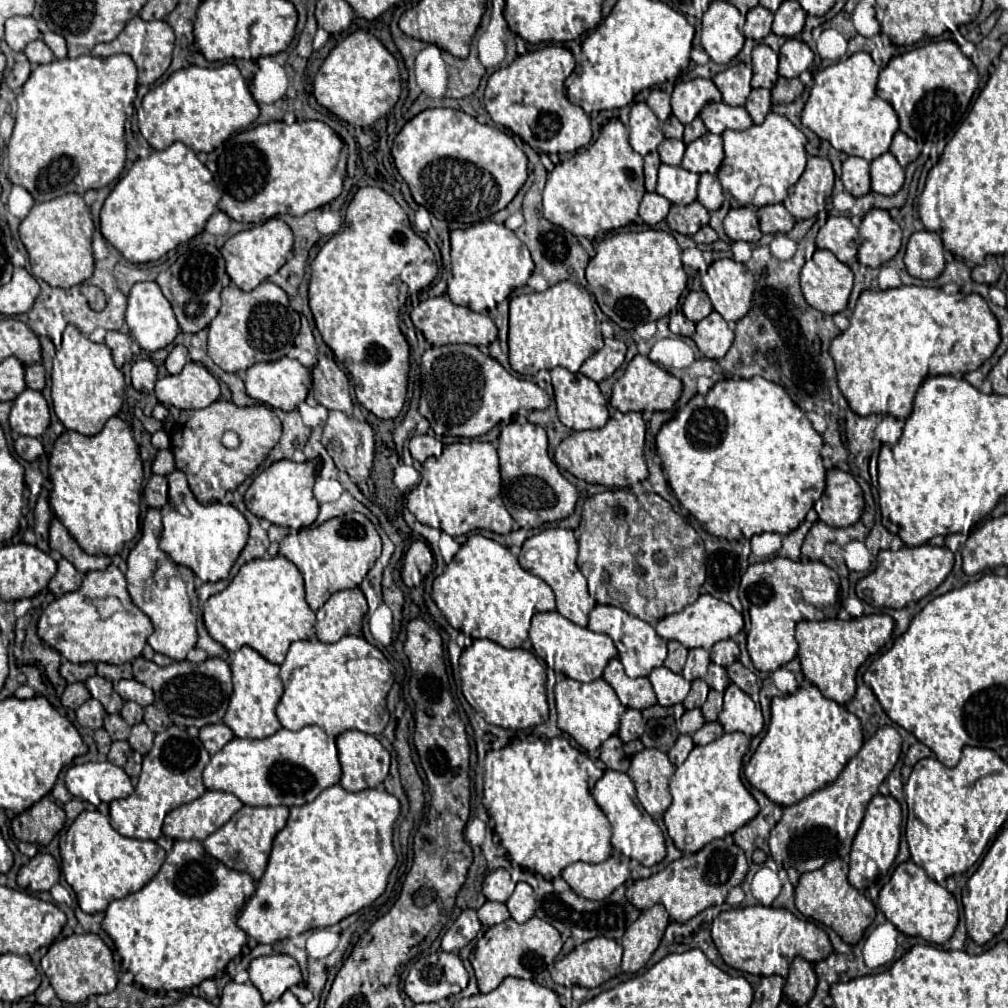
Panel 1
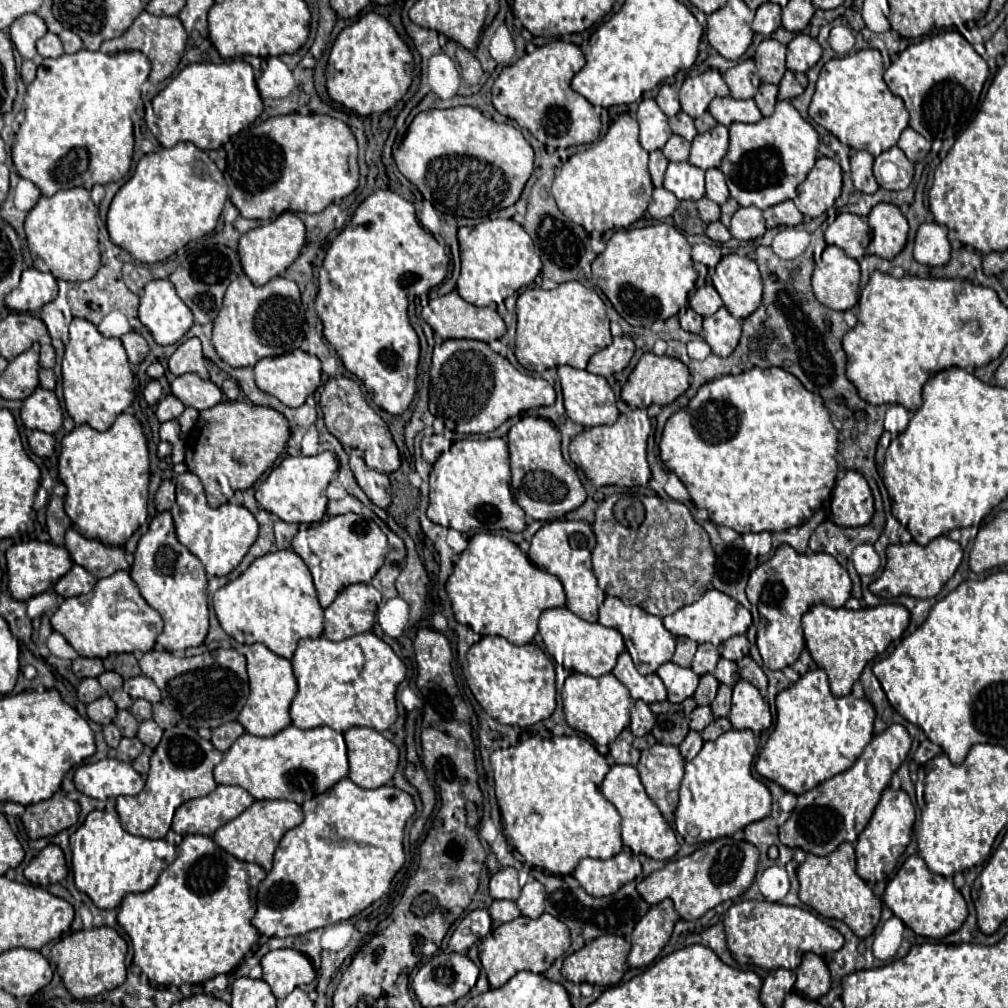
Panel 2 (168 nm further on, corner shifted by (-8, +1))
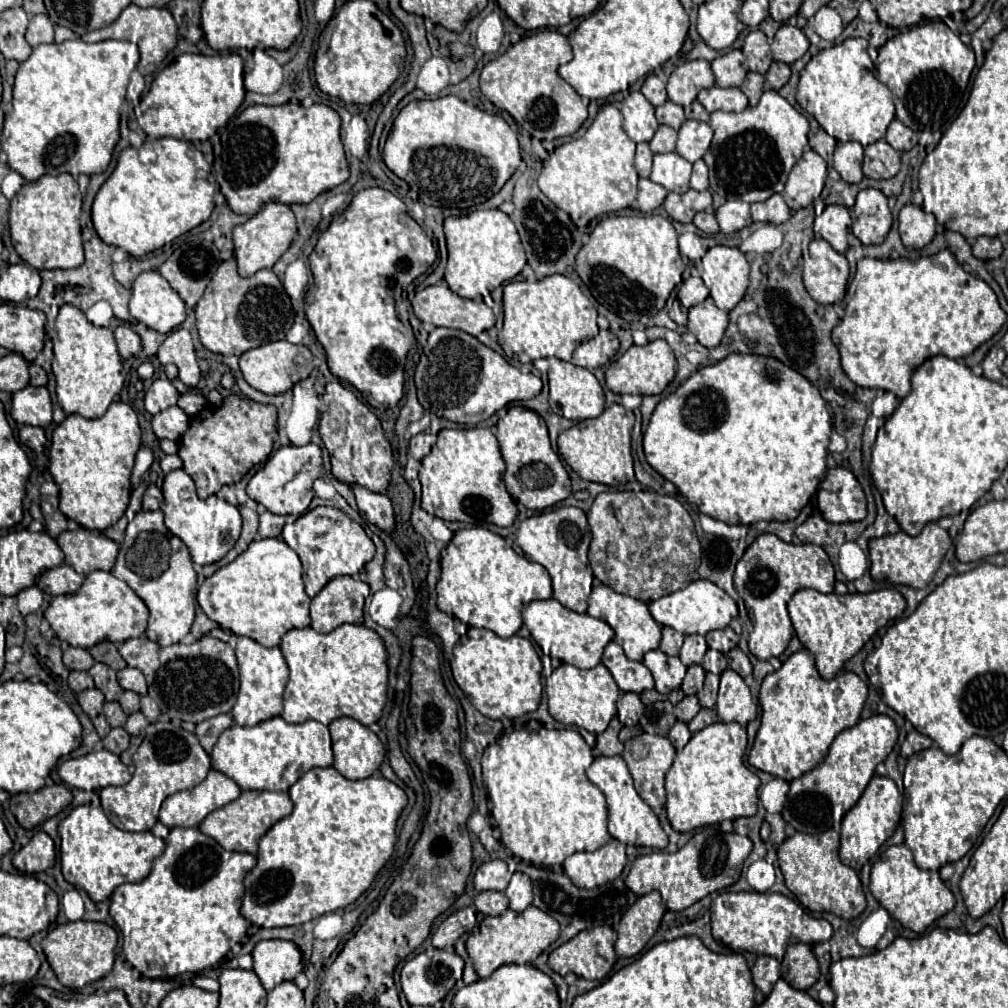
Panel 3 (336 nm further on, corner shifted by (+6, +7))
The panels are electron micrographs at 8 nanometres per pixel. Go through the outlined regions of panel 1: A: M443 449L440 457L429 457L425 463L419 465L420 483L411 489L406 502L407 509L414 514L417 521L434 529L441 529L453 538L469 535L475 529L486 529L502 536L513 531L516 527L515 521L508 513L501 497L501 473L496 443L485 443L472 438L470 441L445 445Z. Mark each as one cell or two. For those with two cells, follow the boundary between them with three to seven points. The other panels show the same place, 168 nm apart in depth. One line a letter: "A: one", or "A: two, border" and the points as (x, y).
A: one

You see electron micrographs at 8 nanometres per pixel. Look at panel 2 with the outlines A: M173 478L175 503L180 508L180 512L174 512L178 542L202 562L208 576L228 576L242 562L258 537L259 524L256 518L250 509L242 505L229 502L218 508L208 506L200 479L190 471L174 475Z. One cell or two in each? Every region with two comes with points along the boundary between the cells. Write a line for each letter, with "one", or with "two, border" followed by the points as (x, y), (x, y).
A: one

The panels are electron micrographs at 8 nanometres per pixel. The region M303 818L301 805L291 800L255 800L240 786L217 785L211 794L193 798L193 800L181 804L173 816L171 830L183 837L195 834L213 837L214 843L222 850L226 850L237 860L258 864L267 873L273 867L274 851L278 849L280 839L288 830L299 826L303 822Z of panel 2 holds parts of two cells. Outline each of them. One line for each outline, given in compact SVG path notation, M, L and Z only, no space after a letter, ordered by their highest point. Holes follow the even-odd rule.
M217 785L211 794L181 804L173 816L171 830L183 837L195 834L213 837L218 828L240 816L254 801L254 797L240 786Z
M255 800L240 816L218 828L213 835L214 843L237 860L258 864L267 872L273 867L274 851L282 836L303 822L301 805L291 800Z

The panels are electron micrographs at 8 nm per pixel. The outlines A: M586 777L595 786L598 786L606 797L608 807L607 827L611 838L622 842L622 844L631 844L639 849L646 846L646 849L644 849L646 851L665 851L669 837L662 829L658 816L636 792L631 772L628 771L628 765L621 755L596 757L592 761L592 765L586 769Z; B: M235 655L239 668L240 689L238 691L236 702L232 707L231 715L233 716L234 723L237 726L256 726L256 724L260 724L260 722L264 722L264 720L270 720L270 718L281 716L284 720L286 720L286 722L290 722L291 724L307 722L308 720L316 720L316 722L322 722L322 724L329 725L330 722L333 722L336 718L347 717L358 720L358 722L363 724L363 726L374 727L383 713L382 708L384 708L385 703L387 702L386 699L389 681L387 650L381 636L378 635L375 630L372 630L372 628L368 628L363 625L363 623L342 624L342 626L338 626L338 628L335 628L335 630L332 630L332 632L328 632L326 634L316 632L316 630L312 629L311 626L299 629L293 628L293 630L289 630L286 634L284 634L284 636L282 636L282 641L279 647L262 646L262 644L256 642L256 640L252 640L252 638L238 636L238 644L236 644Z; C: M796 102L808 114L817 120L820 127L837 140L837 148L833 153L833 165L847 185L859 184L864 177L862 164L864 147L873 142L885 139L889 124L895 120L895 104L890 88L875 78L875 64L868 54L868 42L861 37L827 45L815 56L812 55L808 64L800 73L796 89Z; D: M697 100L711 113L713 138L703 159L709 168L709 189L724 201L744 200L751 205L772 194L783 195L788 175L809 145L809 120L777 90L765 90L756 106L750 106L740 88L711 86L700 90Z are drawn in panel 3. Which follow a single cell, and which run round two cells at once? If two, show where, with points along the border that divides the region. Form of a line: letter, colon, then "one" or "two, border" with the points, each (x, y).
A: one
B: two, border (279, 647), (288, 667), (288, 678), (282, 694), (281, 715)
C: two, border (837, 143), (855, 140), (863, 147)
D: two, border (749, 105), (740, 111), (716, 109), (711, 113)

